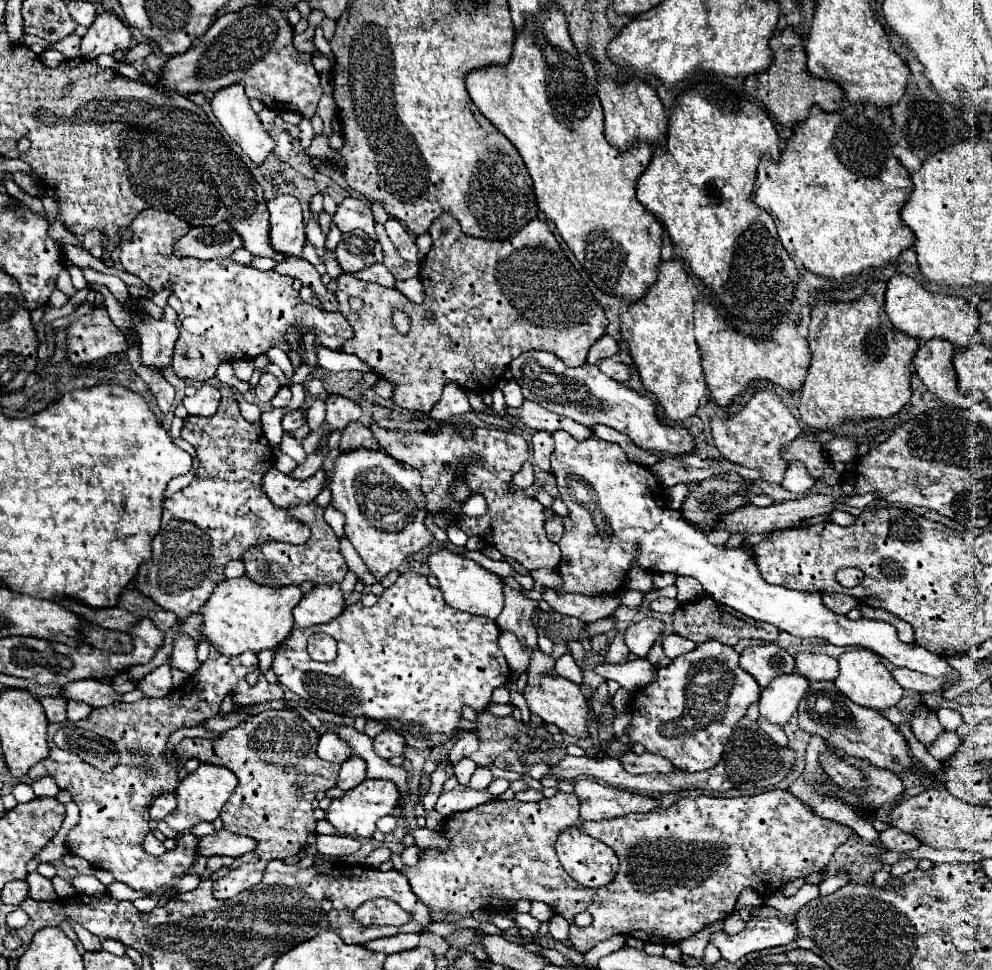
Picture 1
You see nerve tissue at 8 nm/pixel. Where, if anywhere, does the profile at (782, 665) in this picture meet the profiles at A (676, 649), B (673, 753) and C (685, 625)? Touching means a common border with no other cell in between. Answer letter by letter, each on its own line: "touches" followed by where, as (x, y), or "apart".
A: apart
B: touches (748, 673)
C: touches (766, 641)

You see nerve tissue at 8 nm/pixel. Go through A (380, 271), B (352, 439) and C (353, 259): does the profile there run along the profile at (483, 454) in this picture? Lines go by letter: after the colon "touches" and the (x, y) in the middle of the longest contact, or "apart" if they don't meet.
A: apart
B: touches (374, 437)
C: apart

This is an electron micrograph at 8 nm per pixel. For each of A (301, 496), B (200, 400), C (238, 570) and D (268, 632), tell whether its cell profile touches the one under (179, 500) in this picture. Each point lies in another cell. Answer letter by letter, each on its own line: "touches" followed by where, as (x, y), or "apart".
A: touches (267, 494)
B: touches (207, 416)
C: touches (226, 564)
D: touches (211, 595)

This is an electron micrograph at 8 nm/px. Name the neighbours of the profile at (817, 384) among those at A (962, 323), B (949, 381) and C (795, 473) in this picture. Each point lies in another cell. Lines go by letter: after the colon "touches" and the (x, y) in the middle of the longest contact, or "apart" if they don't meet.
A: touches (890, 320)
B: touches (912, 356)
C: apart

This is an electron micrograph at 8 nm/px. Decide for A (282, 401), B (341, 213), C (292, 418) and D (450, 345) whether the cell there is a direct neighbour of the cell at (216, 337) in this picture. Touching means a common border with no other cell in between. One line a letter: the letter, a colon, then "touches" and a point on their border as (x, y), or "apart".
A: apart
B: apart
C: apart
D: touches (351, 328)

